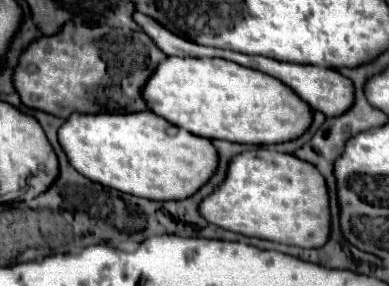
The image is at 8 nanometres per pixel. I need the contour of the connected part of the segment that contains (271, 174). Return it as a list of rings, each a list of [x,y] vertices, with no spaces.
[[[266,146],[238,154],[230,162],[224,184],[202,202],[200,212],[220,228],[300,248],[320,248],[330,238],[330,198],[324,176],[310,162]]]

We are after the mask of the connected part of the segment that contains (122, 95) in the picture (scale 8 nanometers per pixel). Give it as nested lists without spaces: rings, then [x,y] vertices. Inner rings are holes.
[[[66,24],[60,34],[44,36],[34,42],[20,58],[14,86],[28,108],[36,108],[58,118],[74,112],[144,112],[148,110],[142,88],[166,54],[144,32]]]

